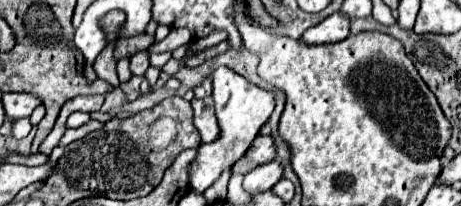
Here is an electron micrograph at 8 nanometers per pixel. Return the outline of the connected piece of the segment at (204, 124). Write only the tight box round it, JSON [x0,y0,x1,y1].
[193,97,219,143]

